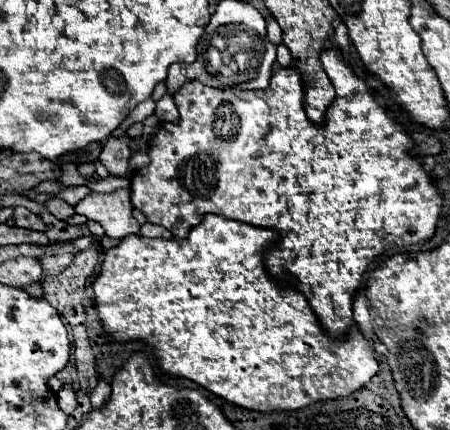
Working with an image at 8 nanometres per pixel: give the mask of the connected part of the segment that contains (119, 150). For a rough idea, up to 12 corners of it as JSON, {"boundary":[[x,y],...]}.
{"boundary":[[129,137],[107,139],[99,161],[109,175],[129,177]]}

